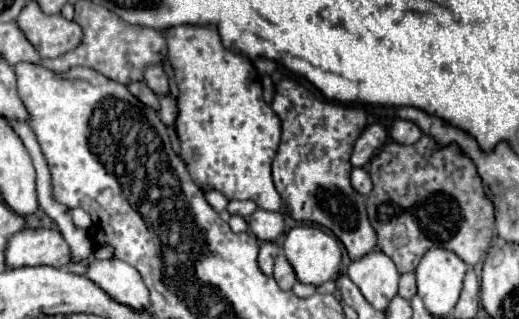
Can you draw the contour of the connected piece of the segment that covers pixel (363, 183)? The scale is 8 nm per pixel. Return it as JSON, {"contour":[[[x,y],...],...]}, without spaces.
{"contour":[[[353,168],[351,172],[351,180],[353,180],[353,188],[357,188],[357,192],[361,192],[363,196],[367,196],[373,188],[371,184],[371,176],[365,168]]]}

